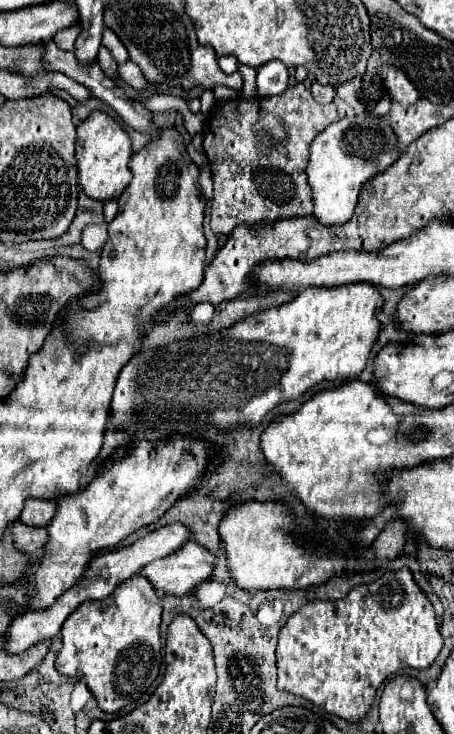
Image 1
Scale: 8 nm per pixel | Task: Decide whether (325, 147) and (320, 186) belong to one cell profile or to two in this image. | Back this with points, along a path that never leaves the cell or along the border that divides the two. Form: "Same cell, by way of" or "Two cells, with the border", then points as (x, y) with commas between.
Same cell, by way of (326, 167)

